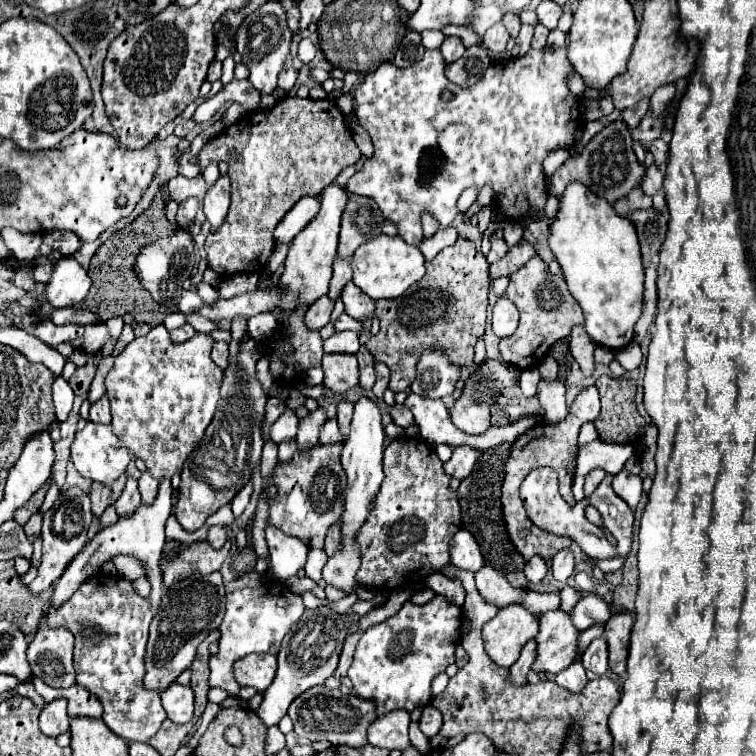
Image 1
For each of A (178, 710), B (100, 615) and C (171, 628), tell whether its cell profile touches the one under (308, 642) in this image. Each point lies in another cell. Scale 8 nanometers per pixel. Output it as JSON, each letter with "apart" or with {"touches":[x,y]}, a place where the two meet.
{"A":"apart","B":"apart","C":"apart"}

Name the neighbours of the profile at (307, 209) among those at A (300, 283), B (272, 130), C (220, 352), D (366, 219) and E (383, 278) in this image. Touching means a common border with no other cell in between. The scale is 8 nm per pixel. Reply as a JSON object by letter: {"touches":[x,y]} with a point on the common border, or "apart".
{"A":{"touches":[309,222]},"B":{"touches":[289,210]},"C":"apart","D":"apart","E":"apart"}

